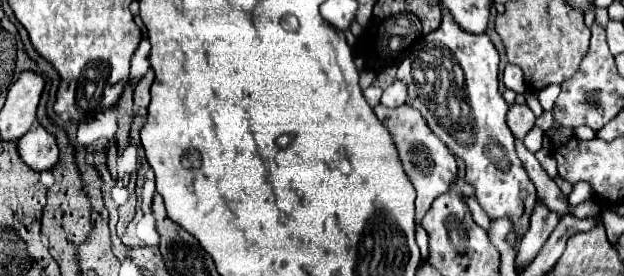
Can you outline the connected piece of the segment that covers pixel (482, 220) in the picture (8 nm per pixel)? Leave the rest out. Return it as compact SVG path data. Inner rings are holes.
M463 196L463 200L465 200L465 204L469 206L469 210L471 210L471 214L473 214L473 220L481 226L481 228L489 228L489 224L491 224L491 220L485 216L485 212L483 212L483 208L473 200L473 198L467 198L467 196Z

